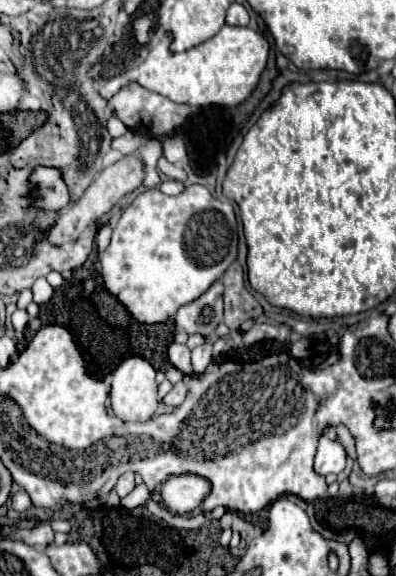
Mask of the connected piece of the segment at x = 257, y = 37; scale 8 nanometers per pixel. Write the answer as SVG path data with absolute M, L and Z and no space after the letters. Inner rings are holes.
M223 25L223 29L215 37L175 55L169 51L169 37L163 35L163 39L155 47L151 47L147 59L139 67L109 79L99 89L99 95L109 100L117 93L119 87L137 81L145 89L151 89L175 103L189 103L193 107L207 105L237 107L257 87L259 77L267 65L267 57L269 57L267 39L263 37L263 33L253 31L251 27Z

